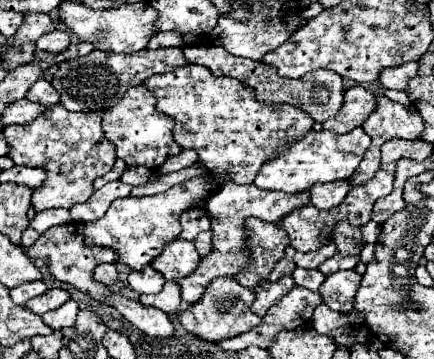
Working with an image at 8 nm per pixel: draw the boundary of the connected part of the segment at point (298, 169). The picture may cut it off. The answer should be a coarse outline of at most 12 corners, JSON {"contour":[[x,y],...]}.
{"contour":[[362,128],[310,130],[284,142],[254,184],[296,194],[350,178],[368,150]]}

